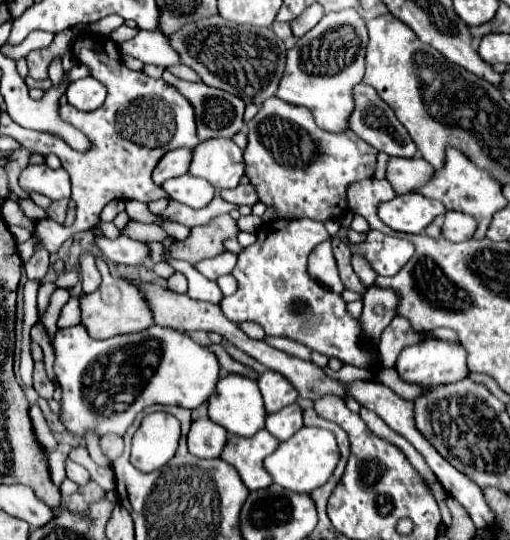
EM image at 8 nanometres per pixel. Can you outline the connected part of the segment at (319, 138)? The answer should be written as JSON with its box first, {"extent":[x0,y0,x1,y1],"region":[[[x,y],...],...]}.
{"extent":[245,97,377,221],"region":[[[279,97],[267,99],[259,113],[247,123],[249,127],[249,143],[245,153],[245,175],[255,185],[259,193],[259,201],[265,205],[273,205],[281,215],[293,217],[309,217],[317,221],[327,219],[341,219],[349,213],[347,207],[347,187],[361,179],[369,179],[375,175],[377,165],[377,151],[359,139],[353,131],[343,133],[329,133],[317,127],[311,111],[305,107],[295,107]]]}

